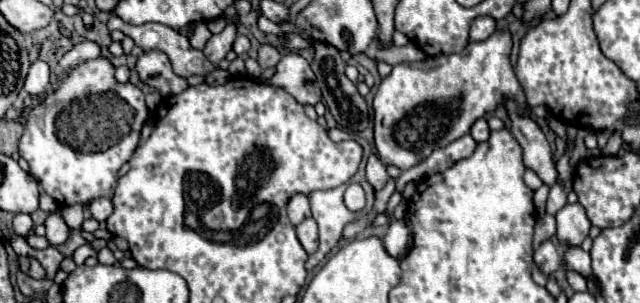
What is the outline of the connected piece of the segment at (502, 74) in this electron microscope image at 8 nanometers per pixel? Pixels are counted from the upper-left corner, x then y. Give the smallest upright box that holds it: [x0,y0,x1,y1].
[372,31,528,171]

